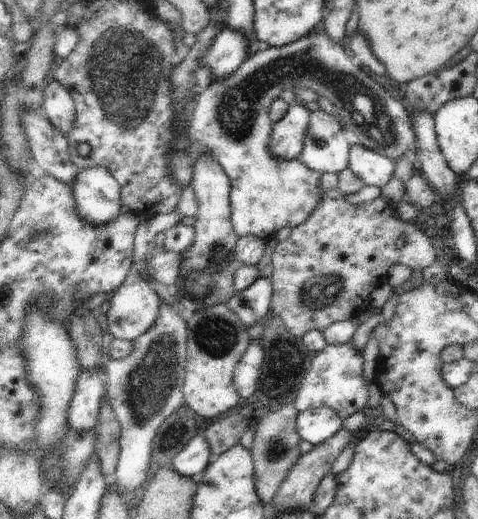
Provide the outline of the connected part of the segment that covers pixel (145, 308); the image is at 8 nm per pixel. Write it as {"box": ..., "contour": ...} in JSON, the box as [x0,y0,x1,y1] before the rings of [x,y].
{"box":[108,261,161,342],"contour":[[[134,261],[128,279],[120,289],[116,289],[111,300],[111,310],[108,313],[109,331],[118,340],[128,340],[135,342],[144,334],[147,334],[154,323],[161,317],[161,299],[160,295],[152,289],[152,285],[146,281],[145,277],[140,275],[142,263]]]}

